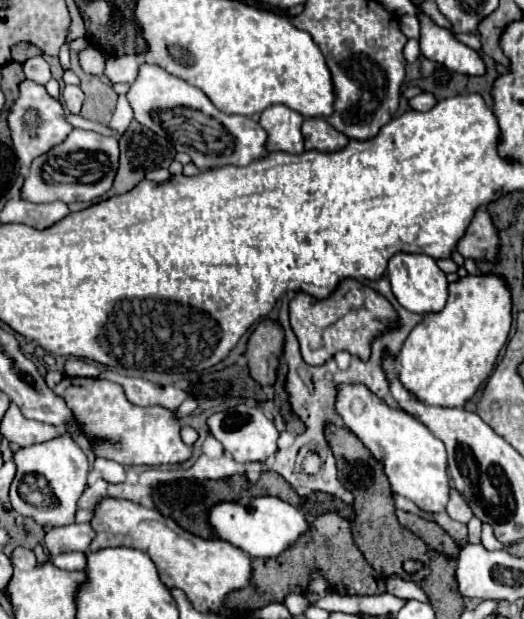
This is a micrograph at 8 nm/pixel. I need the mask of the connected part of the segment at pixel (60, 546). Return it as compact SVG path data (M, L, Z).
M72 523L64 527L52 527L46 531L44 545L52 555L68 553L68 551L88 551L94 529L90 523Z

